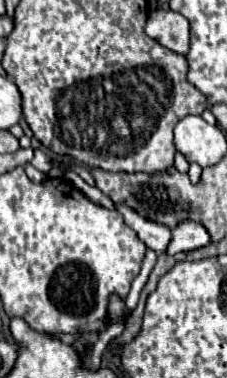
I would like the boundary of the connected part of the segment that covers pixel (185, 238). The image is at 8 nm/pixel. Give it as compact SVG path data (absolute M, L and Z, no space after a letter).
M183 221L181 225L177 225L177 229L173 229L173 239L169 243L167 253L179 253L179 251L191 251L191 249L199 249L209 245L209 235L205 233L205 229L201 229L201 225L191 223L191 221Z

